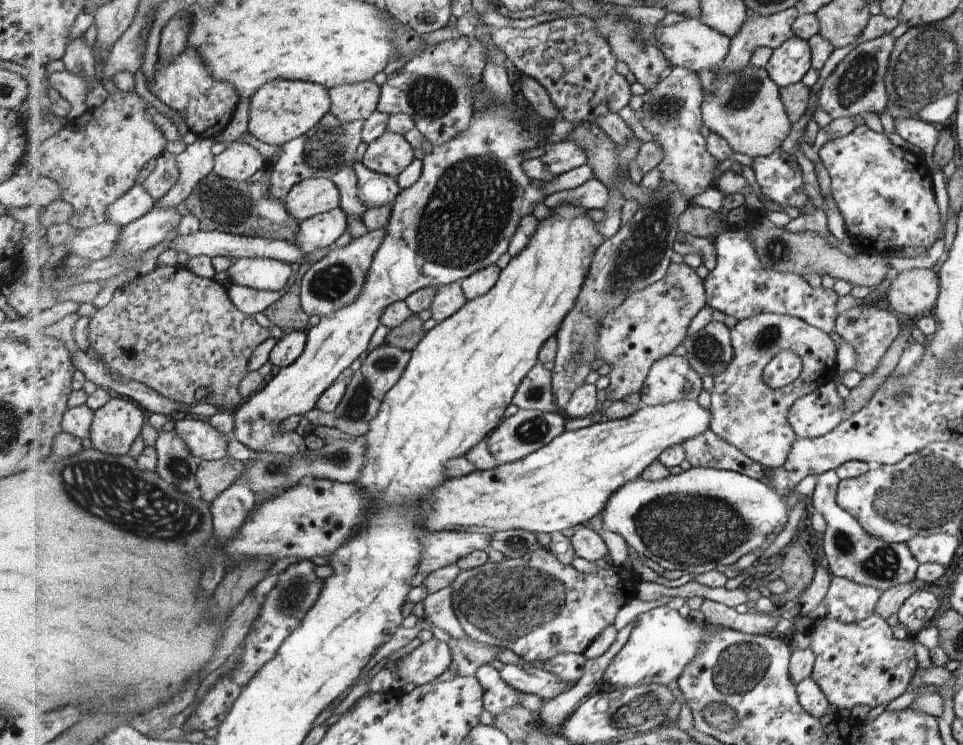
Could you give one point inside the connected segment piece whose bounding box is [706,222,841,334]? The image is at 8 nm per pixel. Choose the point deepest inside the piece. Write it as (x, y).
(741, 285)

